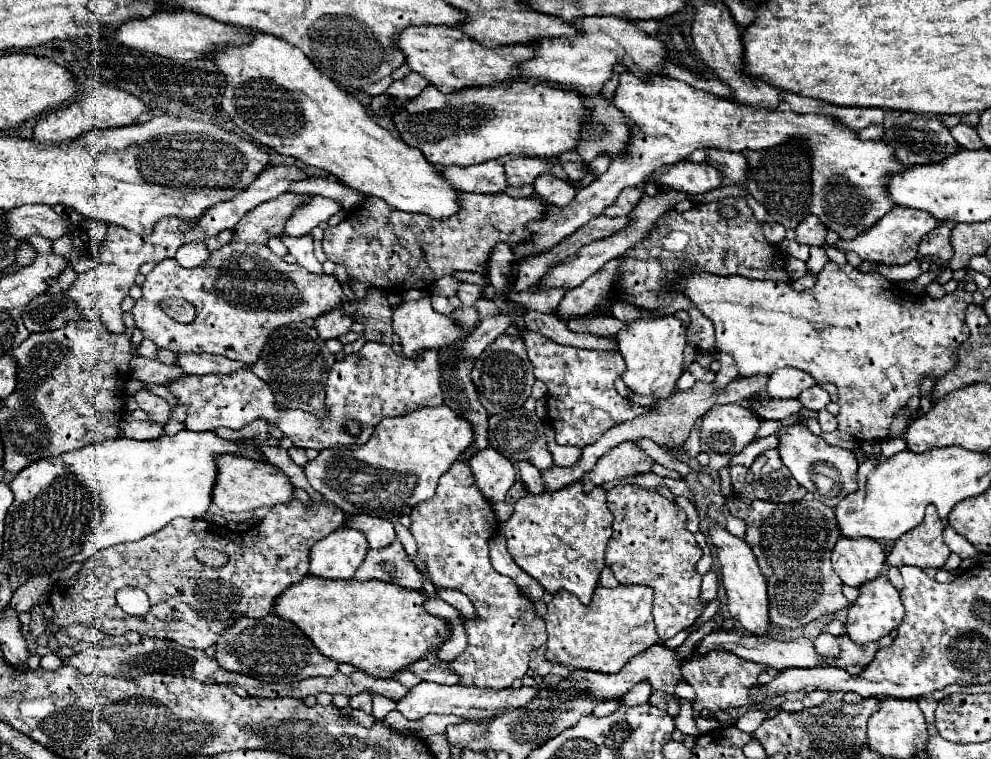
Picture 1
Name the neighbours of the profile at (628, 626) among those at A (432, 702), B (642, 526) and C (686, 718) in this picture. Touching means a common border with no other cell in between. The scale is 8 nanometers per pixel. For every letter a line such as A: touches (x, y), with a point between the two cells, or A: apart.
A: touches (563, 665)
B: touches (652, 604)
C: apart

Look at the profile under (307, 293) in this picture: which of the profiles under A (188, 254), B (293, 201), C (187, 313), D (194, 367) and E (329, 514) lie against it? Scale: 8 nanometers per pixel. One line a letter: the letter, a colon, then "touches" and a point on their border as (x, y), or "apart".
A: touches (191, 268)
B: touches (250, 242)
C: touches (195, 312)
D: touches (216, 354)
E: apart

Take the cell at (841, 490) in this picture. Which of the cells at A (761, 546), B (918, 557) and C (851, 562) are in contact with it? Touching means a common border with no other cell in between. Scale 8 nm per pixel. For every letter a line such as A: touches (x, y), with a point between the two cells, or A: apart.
A: touches (824, 503)
B: apart
C: apart

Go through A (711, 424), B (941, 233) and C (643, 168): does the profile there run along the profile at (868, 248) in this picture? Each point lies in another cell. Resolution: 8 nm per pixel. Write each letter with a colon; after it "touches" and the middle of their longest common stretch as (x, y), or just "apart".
A: apart
B: touches (923, 237)
C: touches (870, 228)

